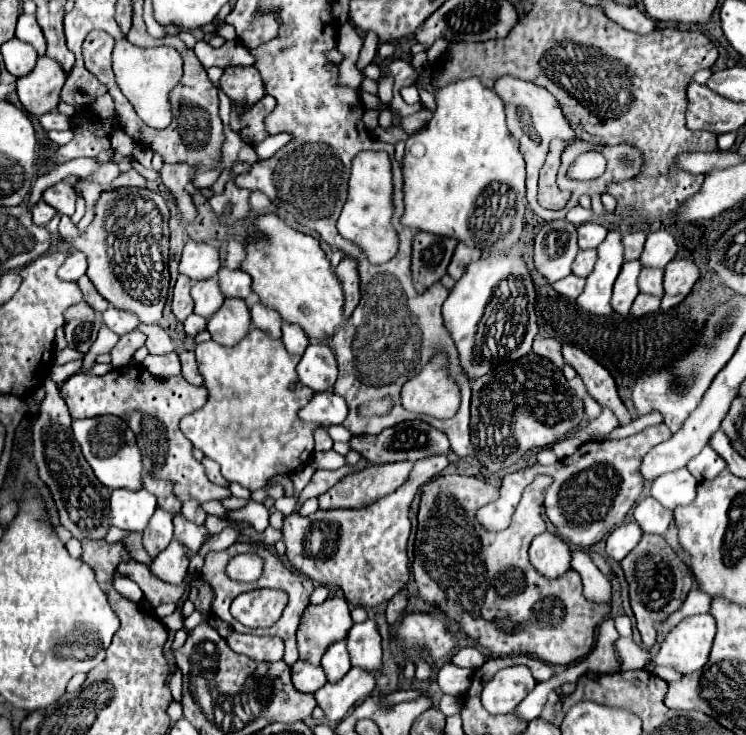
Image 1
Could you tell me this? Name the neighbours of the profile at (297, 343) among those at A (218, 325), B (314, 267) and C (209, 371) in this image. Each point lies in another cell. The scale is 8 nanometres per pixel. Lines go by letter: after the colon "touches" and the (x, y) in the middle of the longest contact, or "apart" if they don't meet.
A: apart
B: touches (301, 327)
C: touches (287, 350)

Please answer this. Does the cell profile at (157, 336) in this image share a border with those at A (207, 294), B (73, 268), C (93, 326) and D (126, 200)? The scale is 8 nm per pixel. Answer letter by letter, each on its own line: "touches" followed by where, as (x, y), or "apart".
A: apart
B: apart
C: apart
D: touches (149, 324)

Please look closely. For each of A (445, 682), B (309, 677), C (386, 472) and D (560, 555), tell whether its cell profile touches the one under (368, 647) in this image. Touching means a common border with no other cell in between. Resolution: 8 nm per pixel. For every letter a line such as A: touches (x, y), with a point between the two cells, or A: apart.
A: apart
B: apart
C: apart
D: apart

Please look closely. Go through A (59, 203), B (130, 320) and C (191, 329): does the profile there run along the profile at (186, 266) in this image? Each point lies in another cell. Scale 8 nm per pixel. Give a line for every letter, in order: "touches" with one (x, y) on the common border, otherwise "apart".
A: apart
B: apart
C: apart

